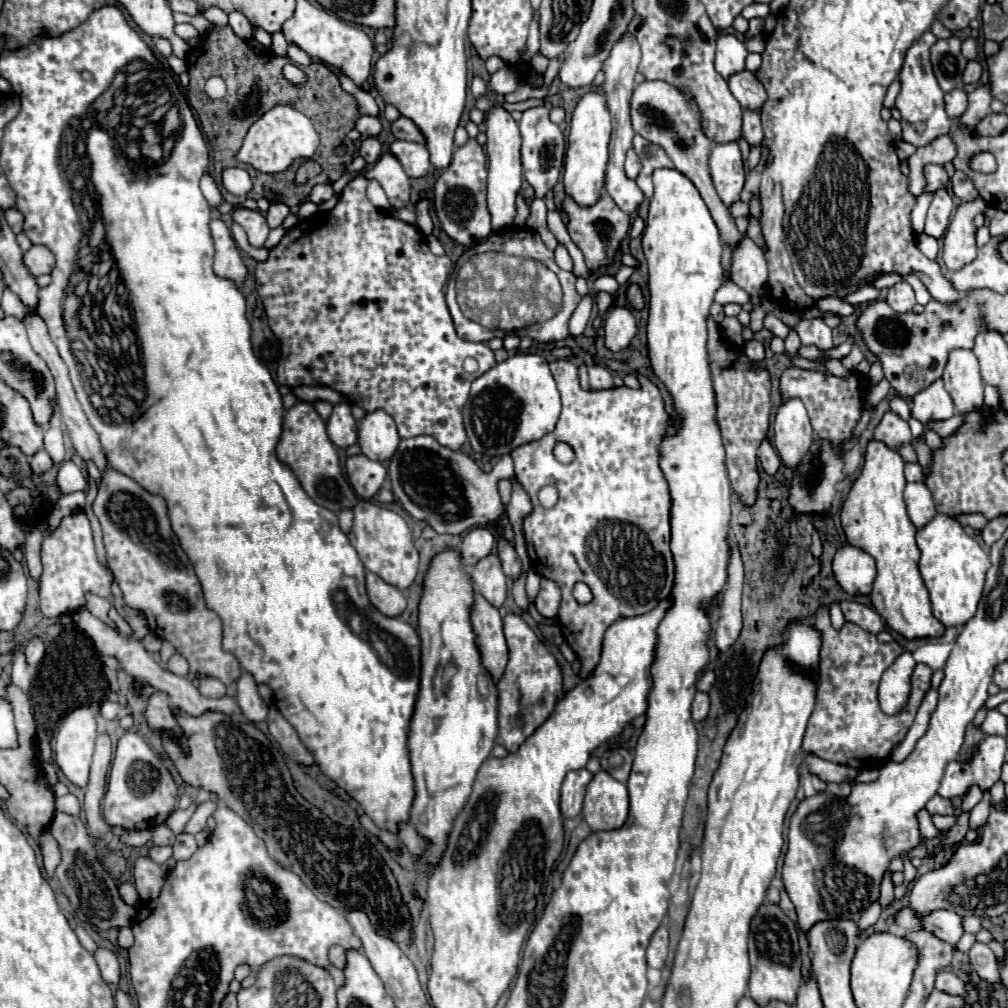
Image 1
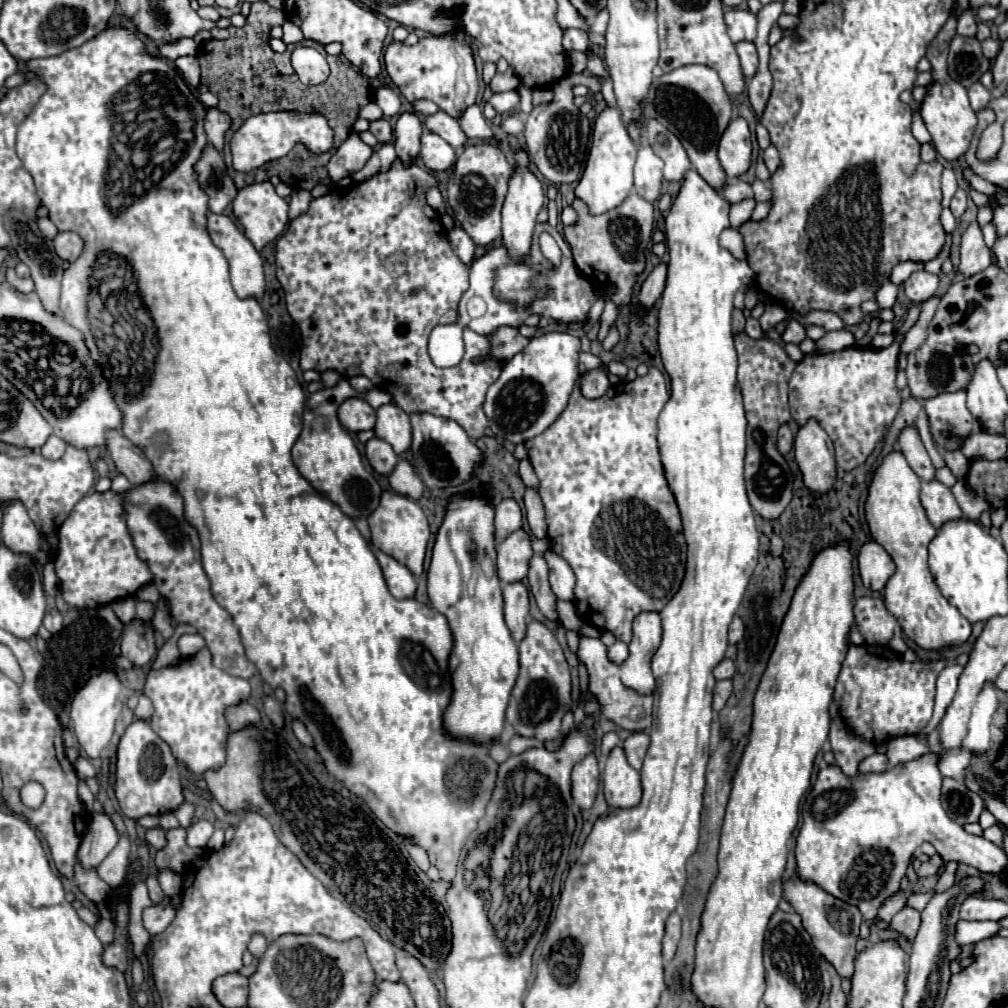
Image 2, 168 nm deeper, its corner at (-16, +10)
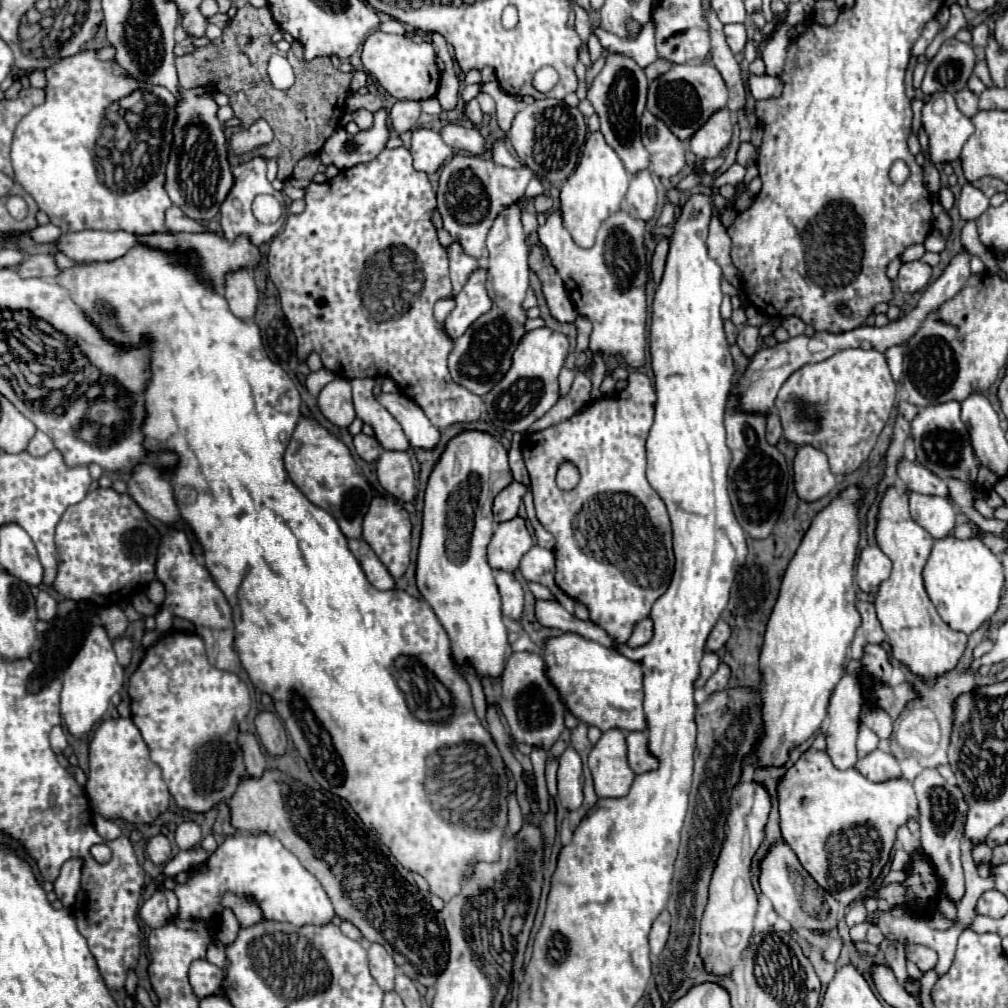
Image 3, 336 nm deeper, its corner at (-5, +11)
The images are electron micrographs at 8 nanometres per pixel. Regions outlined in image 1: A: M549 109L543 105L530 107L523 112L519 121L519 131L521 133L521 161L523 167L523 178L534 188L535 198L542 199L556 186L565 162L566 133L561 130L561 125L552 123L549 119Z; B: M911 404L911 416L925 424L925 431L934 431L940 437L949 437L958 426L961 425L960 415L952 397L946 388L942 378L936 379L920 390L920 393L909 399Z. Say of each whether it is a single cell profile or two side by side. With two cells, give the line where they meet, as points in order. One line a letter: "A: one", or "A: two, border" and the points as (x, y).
A: one
B: two, border (956, 413), (945, 419), (929, 420), (925, 424)

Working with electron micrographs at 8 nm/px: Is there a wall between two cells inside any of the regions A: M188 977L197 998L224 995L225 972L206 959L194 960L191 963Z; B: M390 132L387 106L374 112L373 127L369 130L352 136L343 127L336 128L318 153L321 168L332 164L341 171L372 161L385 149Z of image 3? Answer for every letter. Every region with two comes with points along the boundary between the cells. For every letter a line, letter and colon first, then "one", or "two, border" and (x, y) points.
A: one
B: one

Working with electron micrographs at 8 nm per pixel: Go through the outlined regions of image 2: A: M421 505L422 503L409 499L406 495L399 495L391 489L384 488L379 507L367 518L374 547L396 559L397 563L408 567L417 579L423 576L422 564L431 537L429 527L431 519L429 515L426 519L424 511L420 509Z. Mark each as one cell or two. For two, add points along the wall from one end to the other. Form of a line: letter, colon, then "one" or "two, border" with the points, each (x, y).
A: one

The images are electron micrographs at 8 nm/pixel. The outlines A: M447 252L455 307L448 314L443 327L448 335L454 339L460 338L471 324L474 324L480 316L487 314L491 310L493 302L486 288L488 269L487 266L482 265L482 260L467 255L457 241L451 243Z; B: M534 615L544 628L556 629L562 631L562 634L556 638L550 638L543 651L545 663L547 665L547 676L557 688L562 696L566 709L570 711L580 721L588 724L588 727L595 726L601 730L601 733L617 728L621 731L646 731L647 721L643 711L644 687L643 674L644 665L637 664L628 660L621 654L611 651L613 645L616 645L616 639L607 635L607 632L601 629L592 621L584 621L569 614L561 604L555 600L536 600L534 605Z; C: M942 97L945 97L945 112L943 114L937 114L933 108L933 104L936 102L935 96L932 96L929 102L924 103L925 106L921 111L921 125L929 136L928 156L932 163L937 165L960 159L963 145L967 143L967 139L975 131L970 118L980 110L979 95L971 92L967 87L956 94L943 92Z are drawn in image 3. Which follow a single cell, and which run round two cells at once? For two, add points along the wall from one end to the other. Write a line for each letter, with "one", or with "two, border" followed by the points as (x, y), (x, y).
A: two, border (482, 265), (477, 267), (468, 276), (462, 288), (454, 295)
B: two, border (562, 633), (564, 631), (573, 631), (598, 641), (610, 649)
C: two, border (954, 94), (956, 106), (969, 118)

